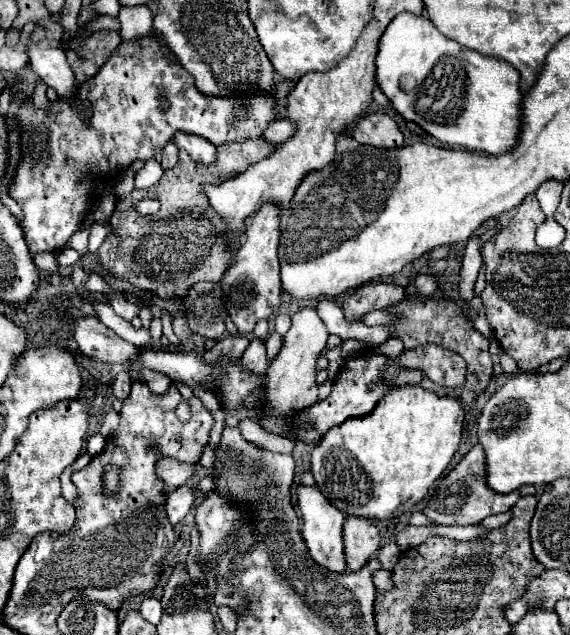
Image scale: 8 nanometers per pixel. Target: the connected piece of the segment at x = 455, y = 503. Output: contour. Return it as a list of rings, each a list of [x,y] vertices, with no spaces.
[[[476,444],[450,472],[448,476],[438,484],[438,492],[434,498],[434,506],[426,506],[422,512],[434,520],[436,524],[460,524],[460,526],[468,526],[468,524],[478,524],[482,518],[490,516],[490,514],[500,514],[500,512],[508,512],[514,502],[520,498],[520,492],[510,492],[508,496],[500,496],[498,492],[494,492],[492,488],[488,488],[486,484],[486,456],[484,456],[484,448],[480,444]]]

